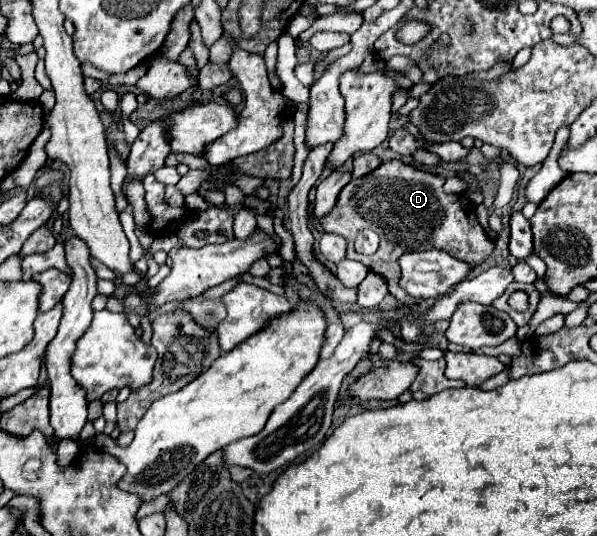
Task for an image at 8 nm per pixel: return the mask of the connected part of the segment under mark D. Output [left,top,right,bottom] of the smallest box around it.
[320,159,494,305]

